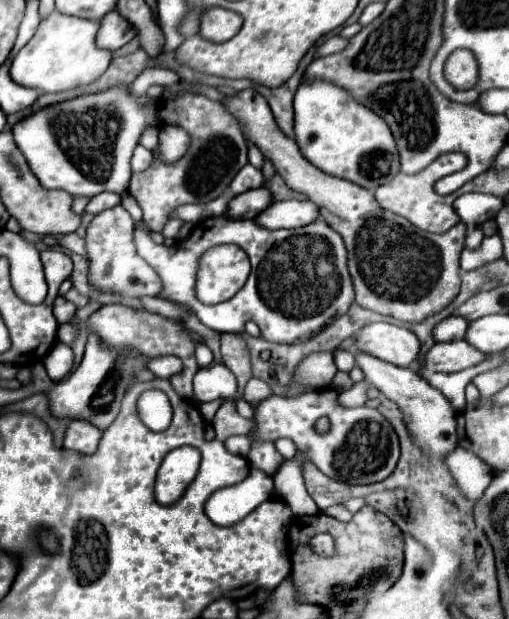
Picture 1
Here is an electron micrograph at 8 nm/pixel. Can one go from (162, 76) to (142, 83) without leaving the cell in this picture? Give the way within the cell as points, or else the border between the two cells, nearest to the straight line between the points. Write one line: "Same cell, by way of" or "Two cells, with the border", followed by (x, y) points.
Same cell, by way of (152, 79)

